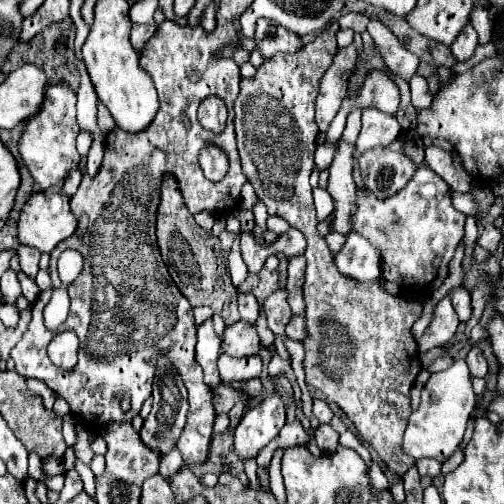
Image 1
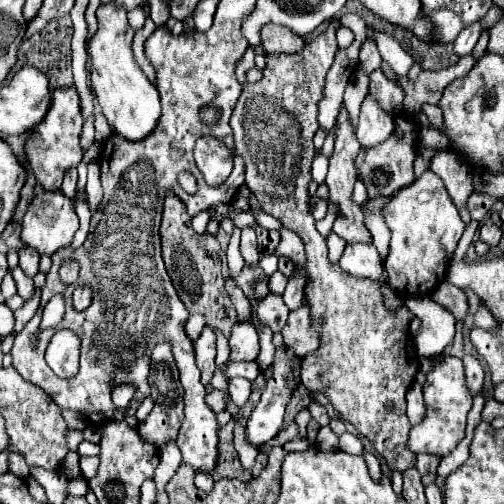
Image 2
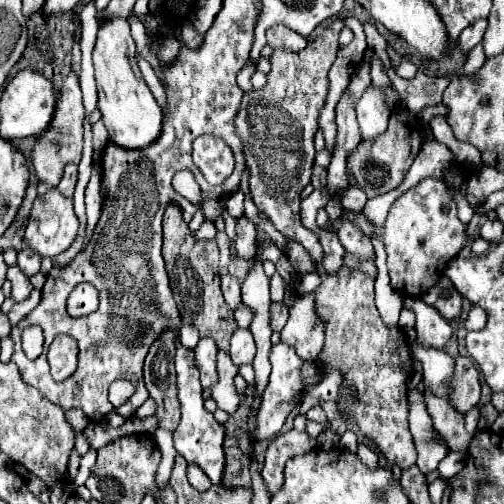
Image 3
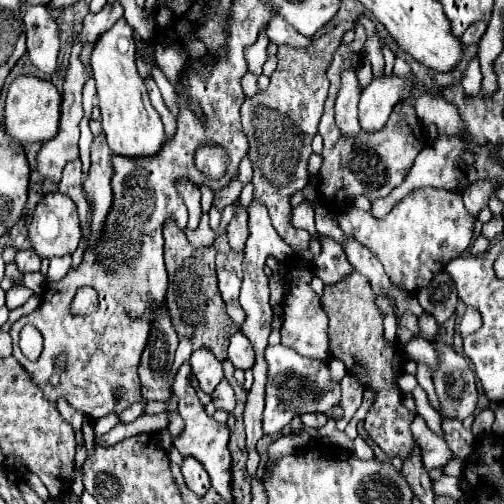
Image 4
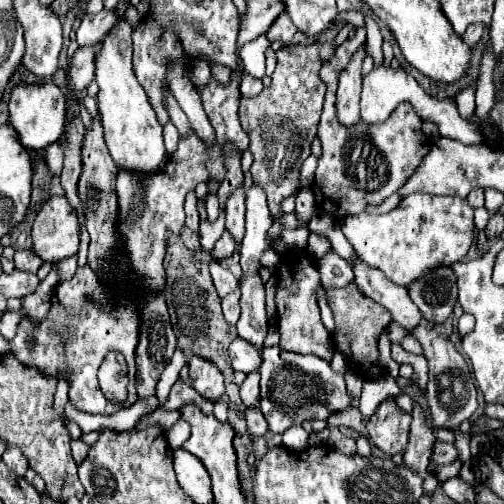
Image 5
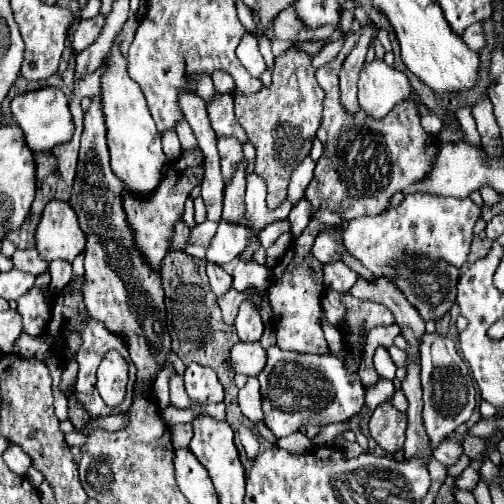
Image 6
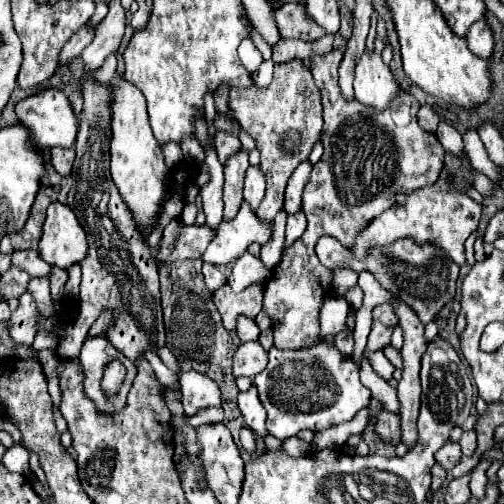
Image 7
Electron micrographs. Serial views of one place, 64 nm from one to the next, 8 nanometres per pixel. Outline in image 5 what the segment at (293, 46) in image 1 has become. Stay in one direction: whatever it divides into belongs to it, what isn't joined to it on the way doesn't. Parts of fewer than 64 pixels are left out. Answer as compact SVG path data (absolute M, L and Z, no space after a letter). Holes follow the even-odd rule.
M284 12L270 26L268 38L270 38L270 42L278 40L282 44L312 44L316 40L314 36L306 36L298 28L294 28L294 24L288 20L288 14L284 14Z

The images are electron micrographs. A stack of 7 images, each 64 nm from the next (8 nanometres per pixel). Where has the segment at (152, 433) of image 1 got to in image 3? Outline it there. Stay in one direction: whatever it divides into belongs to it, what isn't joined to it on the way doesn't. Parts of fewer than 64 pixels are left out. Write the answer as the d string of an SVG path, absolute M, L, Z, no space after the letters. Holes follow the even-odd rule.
M164 332L152 346L144 362L144 382L156 402L158 428L174 432L180 424L180 400L174 370L174 336Z

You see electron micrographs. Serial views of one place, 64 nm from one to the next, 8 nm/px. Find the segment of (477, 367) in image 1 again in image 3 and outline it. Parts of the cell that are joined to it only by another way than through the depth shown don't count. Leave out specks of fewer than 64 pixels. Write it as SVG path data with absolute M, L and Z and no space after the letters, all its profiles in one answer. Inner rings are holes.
M468 360L468 366L456 366L456 392L452 394L452 400L456 400L456 408L460 412L468 412L474 404L480 400L480 370L472 366L472 360Z

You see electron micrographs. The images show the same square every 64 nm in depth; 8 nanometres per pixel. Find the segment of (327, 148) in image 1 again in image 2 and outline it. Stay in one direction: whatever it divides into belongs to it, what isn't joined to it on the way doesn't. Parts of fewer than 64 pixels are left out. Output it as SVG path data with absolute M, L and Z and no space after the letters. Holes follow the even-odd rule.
M316 152L312 162L312 180L322 184L326 178L326 172L328 172L328 156L324 156L322 152Z

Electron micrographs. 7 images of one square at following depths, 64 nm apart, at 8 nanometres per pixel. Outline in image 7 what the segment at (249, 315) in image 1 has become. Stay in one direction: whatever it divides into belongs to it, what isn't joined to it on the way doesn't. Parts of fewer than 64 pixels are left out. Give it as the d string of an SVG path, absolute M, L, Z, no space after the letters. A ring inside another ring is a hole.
M208 262L202 266L202 274L204 274L206 288L208 288L210 292L216 292L218 288L222 288L222 286L228 282L226 274L224 274L224 272L220 272L214 264L208 264Z

